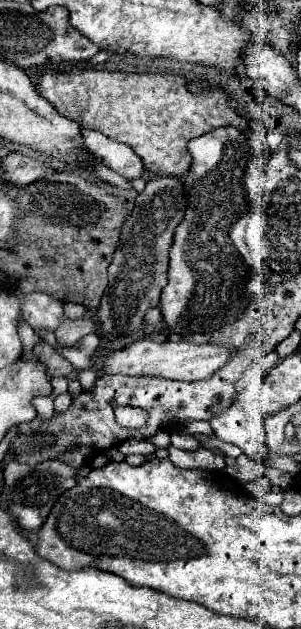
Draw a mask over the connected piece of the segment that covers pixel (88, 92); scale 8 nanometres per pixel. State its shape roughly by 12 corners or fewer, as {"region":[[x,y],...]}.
{"region":[[45,72],[61,116],[185,174],[187,142],[245,120],[173,72]]}

